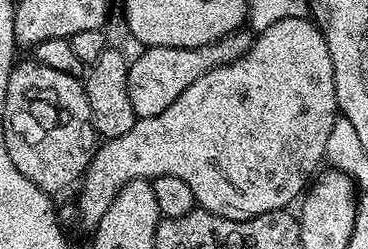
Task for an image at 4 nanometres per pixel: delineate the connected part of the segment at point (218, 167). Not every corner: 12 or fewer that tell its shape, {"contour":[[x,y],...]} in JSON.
{"contour":[[316,22],[256,32],[79,180],[97,230],[136,179],[284,211],[339,117]]}

